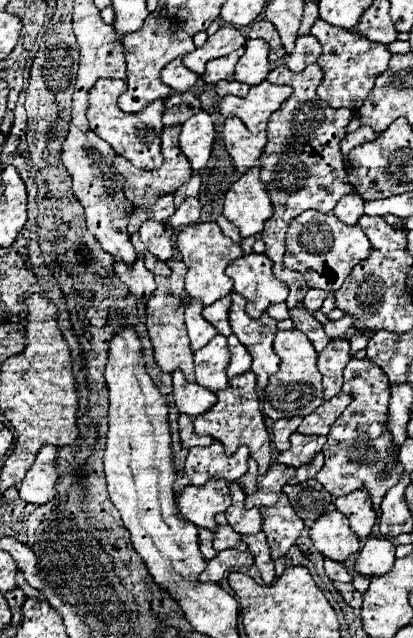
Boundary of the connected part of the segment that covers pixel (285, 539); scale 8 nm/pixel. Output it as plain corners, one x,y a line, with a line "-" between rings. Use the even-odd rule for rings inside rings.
281,495
273,507
263,509
263,531
273,561
283,557
295,545
295,539
303,531
303,521
299,521
285,495

